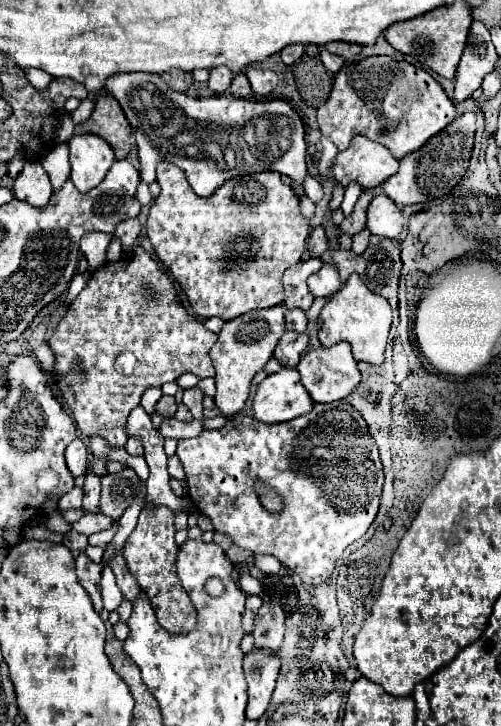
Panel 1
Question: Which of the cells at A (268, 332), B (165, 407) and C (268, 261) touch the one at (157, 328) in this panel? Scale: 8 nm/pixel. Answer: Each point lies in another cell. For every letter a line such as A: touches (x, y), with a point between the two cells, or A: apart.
A: touches (211, 358)
B: touches (156, 403)
C: touches (196, 316)

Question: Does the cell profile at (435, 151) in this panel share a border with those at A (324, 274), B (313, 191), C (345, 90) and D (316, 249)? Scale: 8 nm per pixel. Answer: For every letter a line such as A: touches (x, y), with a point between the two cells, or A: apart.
A: apart
B: apart
C: touches (428, 139)
D: apart

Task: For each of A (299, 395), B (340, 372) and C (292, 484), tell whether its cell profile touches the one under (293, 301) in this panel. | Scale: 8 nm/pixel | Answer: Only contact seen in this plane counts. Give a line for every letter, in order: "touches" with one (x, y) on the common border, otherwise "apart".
A: apart
B: apart
C: apart

